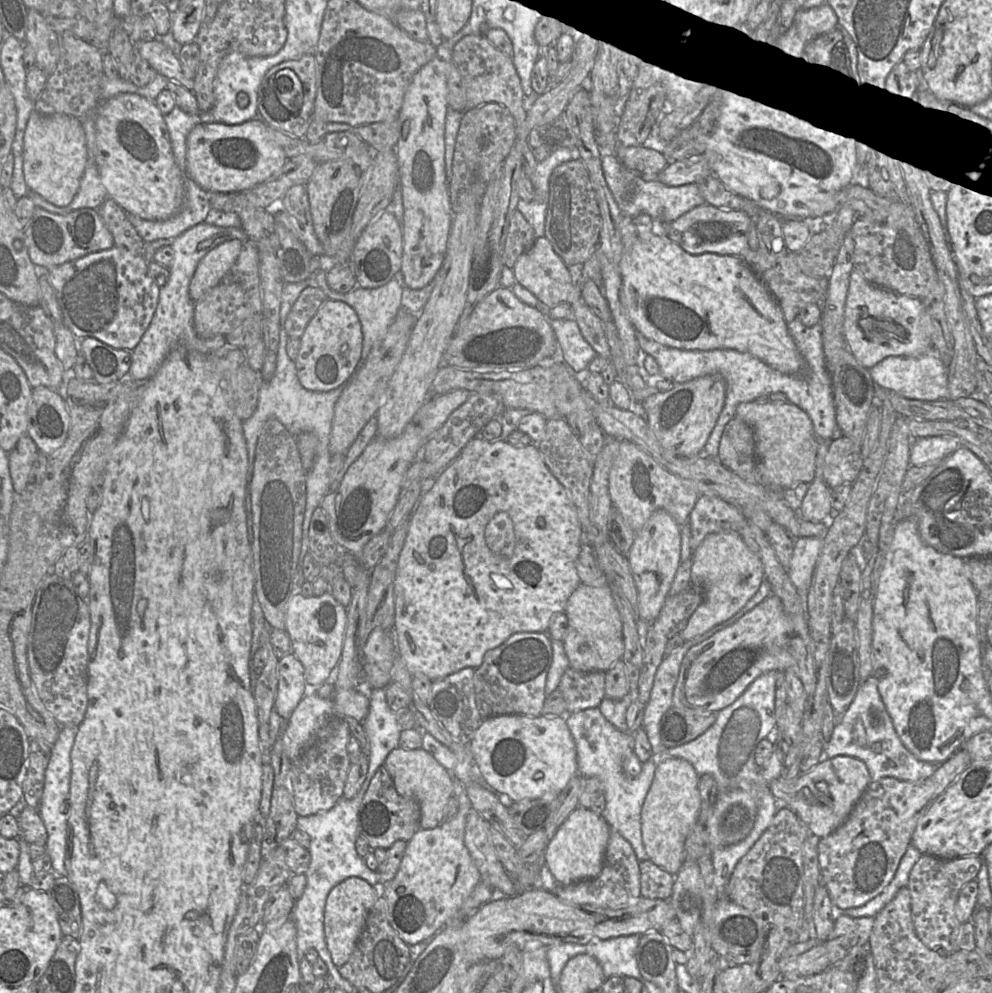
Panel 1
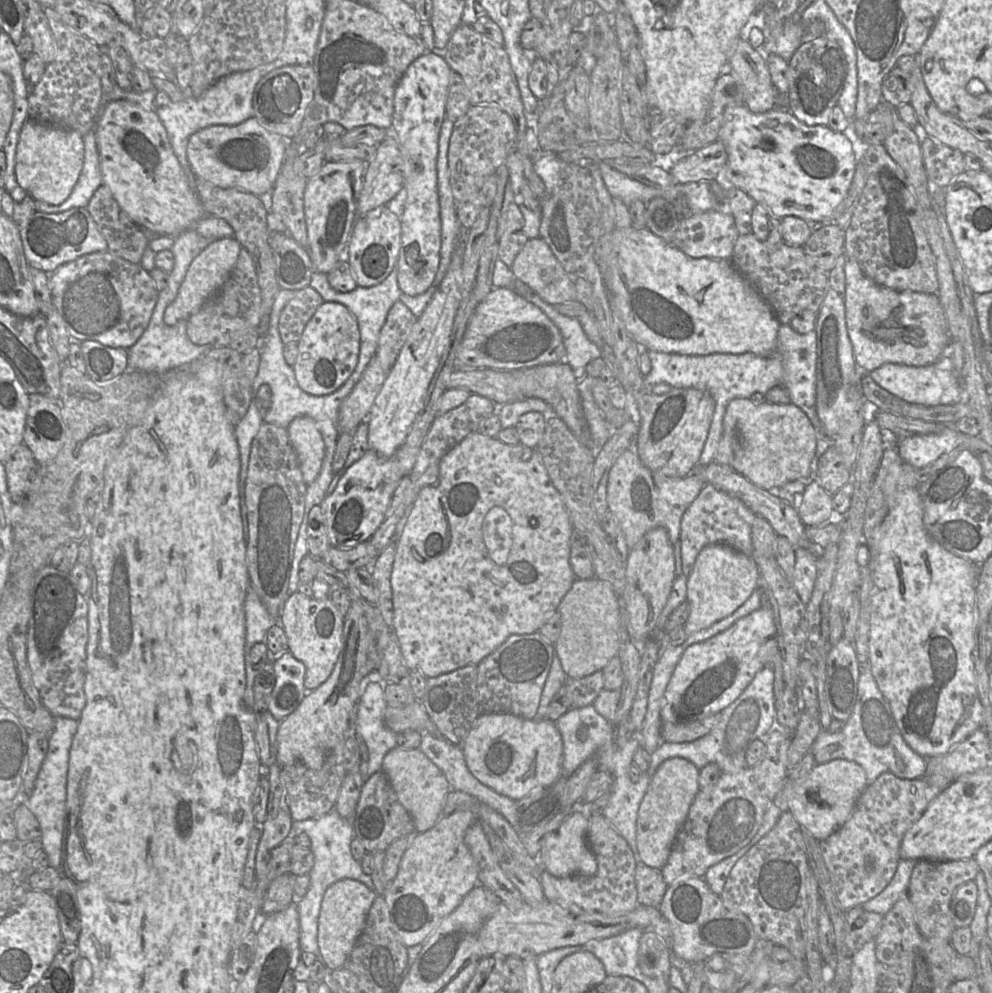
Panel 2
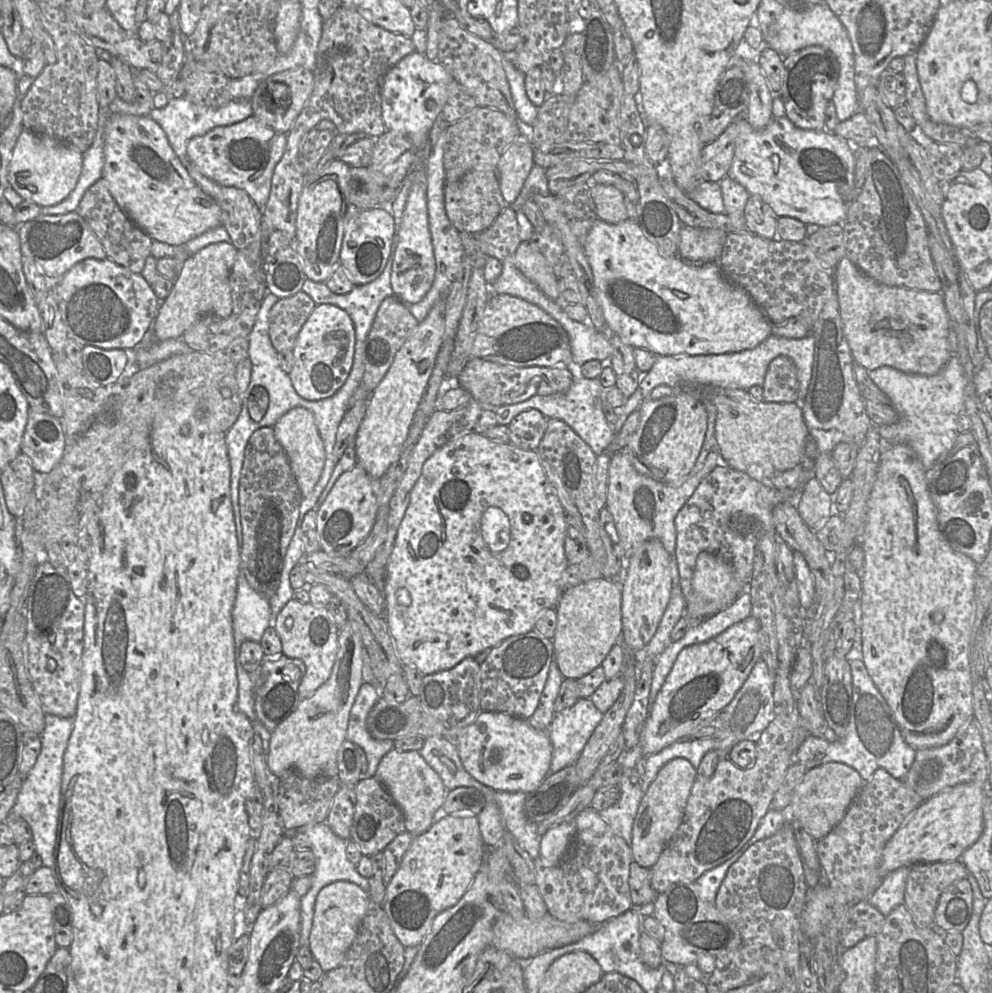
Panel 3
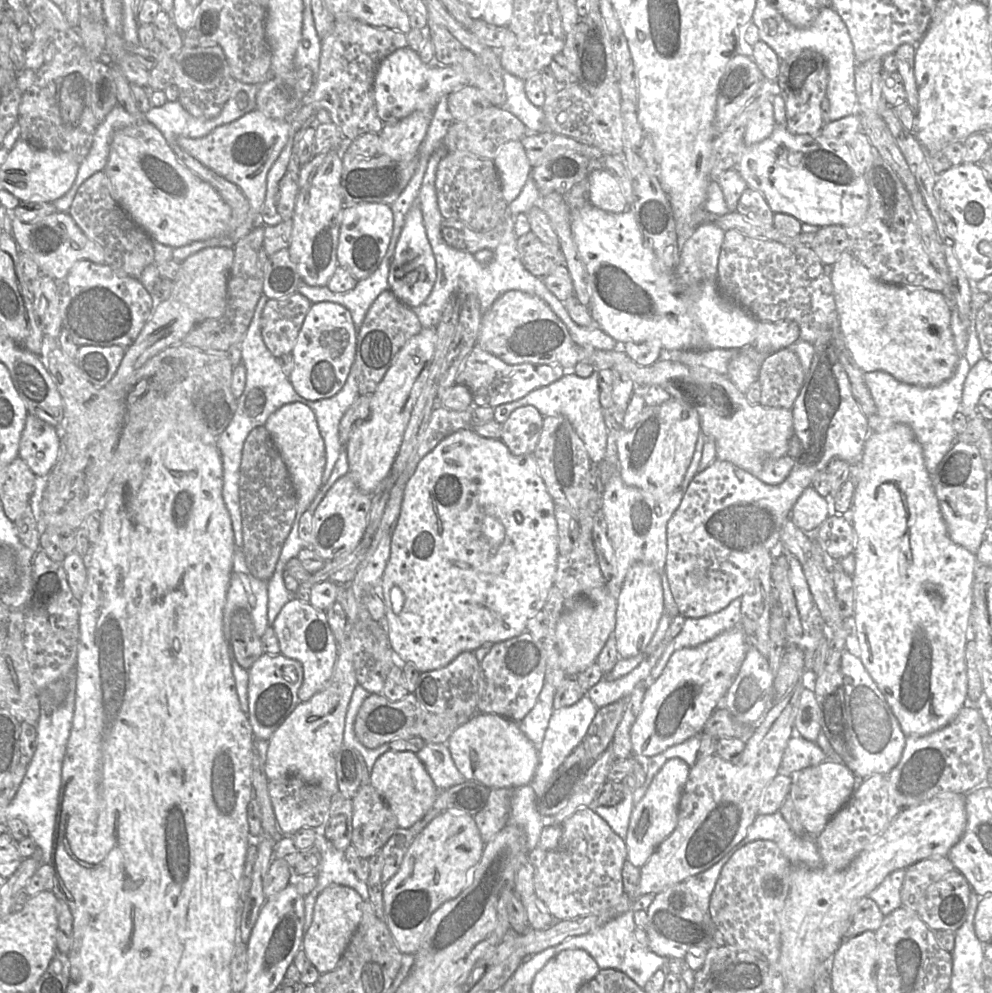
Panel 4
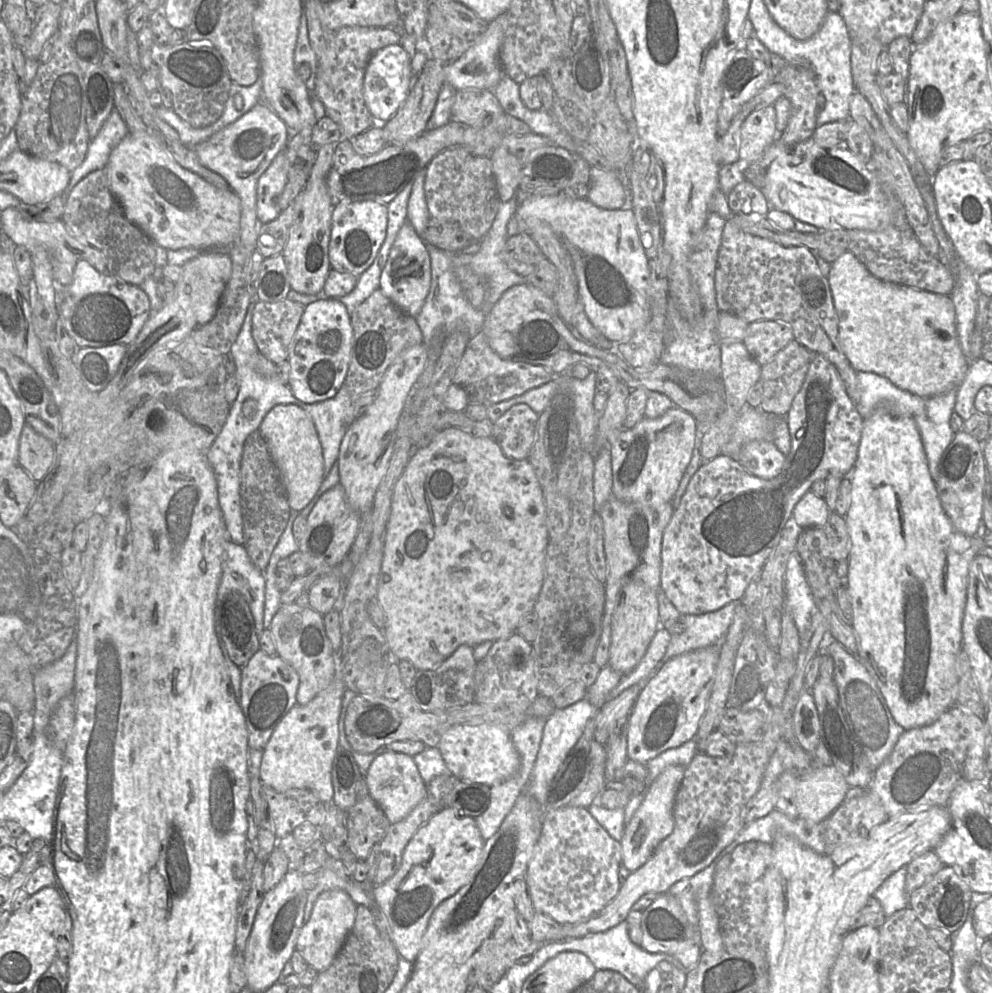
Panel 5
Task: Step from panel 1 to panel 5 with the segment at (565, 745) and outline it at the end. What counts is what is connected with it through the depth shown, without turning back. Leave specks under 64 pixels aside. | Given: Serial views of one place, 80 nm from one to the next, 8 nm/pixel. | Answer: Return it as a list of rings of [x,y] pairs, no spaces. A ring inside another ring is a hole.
[[[490,724],[452,726],[442,735],[437,748],[451,774],[465,782],[490,787],[513,777],[521,767],[511,733]]]

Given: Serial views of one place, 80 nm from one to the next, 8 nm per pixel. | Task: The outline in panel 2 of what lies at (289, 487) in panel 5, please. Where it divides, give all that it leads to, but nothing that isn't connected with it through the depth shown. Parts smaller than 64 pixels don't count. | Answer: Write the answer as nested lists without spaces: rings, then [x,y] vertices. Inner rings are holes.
[[[308,416],[293,419],[286,428],[297,454],[303,480],[308,486],[318,476],[325,455],[325,444],[316,423]]]

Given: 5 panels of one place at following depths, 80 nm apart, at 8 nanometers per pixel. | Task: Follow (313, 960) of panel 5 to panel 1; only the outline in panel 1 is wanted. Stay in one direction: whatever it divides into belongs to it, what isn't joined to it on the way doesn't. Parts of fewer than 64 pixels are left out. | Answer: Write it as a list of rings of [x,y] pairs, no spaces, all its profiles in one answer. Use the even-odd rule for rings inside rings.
[[[349,877],[337,884],[328,894],[324,910],[324,933],[334,965],[339,968],[350,958],[363,932],[369,911],[380,890],[359,877]]]

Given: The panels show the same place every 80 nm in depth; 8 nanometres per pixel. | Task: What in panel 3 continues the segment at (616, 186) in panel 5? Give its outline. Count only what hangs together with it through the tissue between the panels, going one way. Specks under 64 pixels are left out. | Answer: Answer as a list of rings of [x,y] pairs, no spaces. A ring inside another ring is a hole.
[[[595,183],[590,191],[599,219],[616,224],[629,218],[623,193],[615,186]]]

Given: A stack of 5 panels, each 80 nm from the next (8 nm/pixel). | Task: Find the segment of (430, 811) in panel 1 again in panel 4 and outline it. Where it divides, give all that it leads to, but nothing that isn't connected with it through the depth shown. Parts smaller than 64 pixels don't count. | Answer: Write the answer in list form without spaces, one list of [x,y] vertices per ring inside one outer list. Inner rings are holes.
[[[388,750],[382,754],[370,773],[370,784],[396,816],[399,828],[409,828],[421,820],[439,792],[416,753],[410,751]]]

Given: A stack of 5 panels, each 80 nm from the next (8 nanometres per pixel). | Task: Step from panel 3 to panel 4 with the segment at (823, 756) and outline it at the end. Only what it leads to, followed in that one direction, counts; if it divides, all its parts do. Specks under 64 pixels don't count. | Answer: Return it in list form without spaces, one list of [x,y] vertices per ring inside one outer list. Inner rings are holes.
[[[846,647],[841,656],[839,671],[843,676],[849,729],[848,750],[841,762],[857,778],[866,779],[873,774],[887,775],[900,761],[907,737],[860,658],[850,654]],[[820,731],[815,742],[791,737],[785,748],[778,773],[792,776],[826,760],[840,761],[825,734]]]

